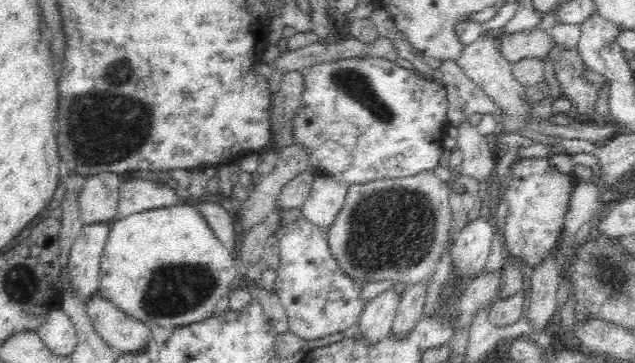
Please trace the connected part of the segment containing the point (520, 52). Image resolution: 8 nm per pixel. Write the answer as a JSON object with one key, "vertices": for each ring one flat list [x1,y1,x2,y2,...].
{"vertices":[[537,26,499,38,500,54,511,64,523,58,546,60,555,46,551,32]]}

